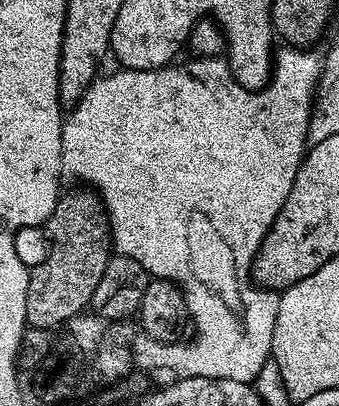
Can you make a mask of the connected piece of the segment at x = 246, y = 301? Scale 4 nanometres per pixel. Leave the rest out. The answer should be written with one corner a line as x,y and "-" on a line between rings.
284,46
274,56
272,74
267,84
259,90
243,88
232,76
228,61
214,56
188,58
185,64
173,62
162,68
150,70
134,70
121,67
120,72
112,72
109,76
97,75
92,84
82,94
77,104
71,105
62,130
62,169
76,180
85,180
104,201
104,211
108,213
110,240
115,251
122,256
129,256
144,267
149,277
157,280
170,280
180,285
180,292
188,307
191,327
196,327
192,340
163,344
150,338
142,330
129,335
127,345
130,349
131,363
138,369
148,372
168,370
177,377
201,376
202,378
230,378
234,382
247,384
255,381
258,370
272,355
274,342
274,318
278,318
279,295
273,289
261,288
250,279
252,260
260,249
266,234
272,229
277,214
282,210
290,190
294,186
294,178
298,174
300,164
304,161
304,153
308,139
308,119
312,117
312,101
316,95
316,83
320,81
322,60
312,50
304,46

